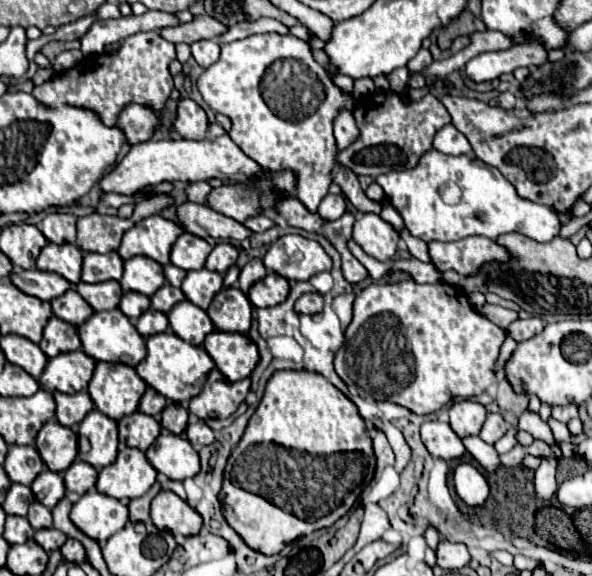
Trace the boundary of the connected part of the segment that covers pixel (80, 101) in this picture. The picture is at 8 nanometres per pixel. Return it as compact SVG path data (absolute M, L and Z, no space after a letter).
M159 31L135 33L127 37L119 51L103 53L97 57L85 57L73 69L55 75L51 81L33 89L33 97L41 101L47 109L55 109L57 105L73 105L83 107L101 119L103 125L113 125L129 103L139 103L159 113L169 99L173 89L173 77L169 73L169 63L175 59L175 45L165 41Z

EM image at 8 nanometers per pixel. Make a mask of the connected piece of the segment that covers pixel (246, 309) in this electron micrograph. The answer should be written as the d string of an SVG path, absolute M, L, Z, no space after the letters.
M235 287L221 289L207 309L217 331L247 333L251 327L251 303L245 293Z

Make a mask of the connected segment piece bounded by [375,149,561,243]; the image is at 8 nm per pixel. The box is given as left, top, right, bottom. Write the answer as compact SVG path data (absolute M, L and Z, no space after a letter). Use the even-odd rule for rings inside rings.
M431 149L421 157L415 168L379 175L375 181L383 187L391 205L401 213L409 233L425 243L459 241L469 235L495 239L511 231L523 233L535 241L551 241L561 229L553 209L529 199L521 199L515 193L515 187L495 167L485 165L477 157L453 157ZM453 181L461 189L461 199L457 205L445 203L441 197L443 189Z

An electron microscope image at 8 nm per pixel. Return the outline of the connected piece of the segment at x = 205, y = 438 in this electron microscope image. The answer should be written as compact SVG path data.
M197 421L187 427L187 439L195 449L201 449L203 445L211 445L215 441L215 435L203 421Z

